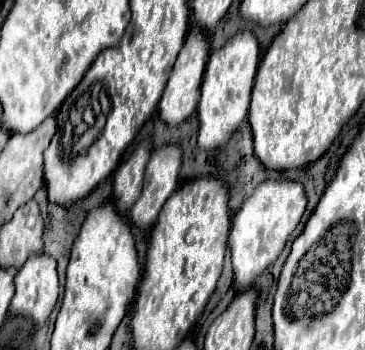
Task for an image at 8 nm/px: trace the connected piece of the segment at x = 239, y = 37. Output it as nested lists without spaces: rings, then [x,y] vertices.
[[[241,31],[233,39],[225,43],[225,47],[211,53],[203,85],[201,85],[201,101],[197,109],[199,117],[199,137],[197,143],[201,149],[217,149],[225,145],[237,127],[243,123],[249,111],[253,79],[259,65],[259,43],[251,31]]]

